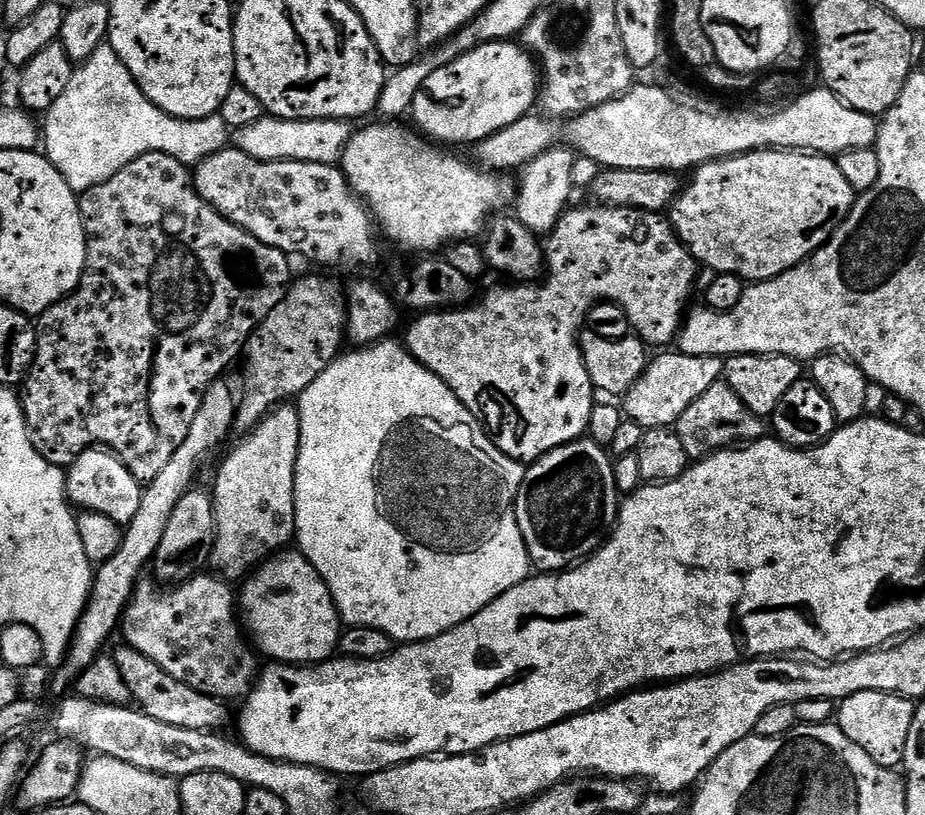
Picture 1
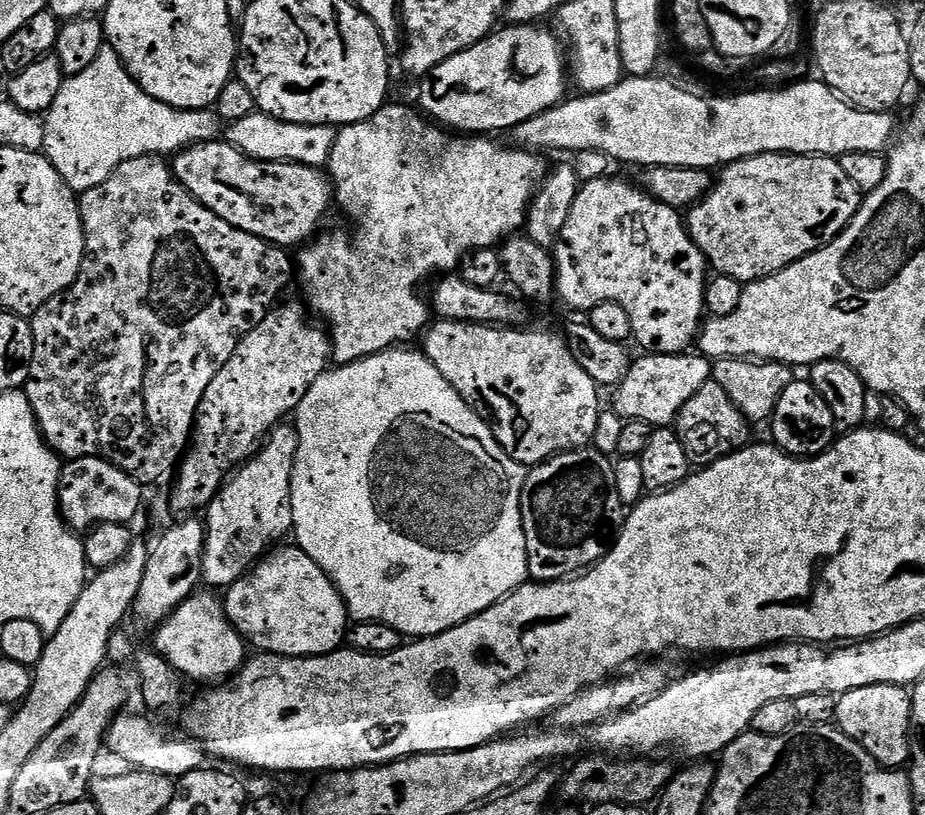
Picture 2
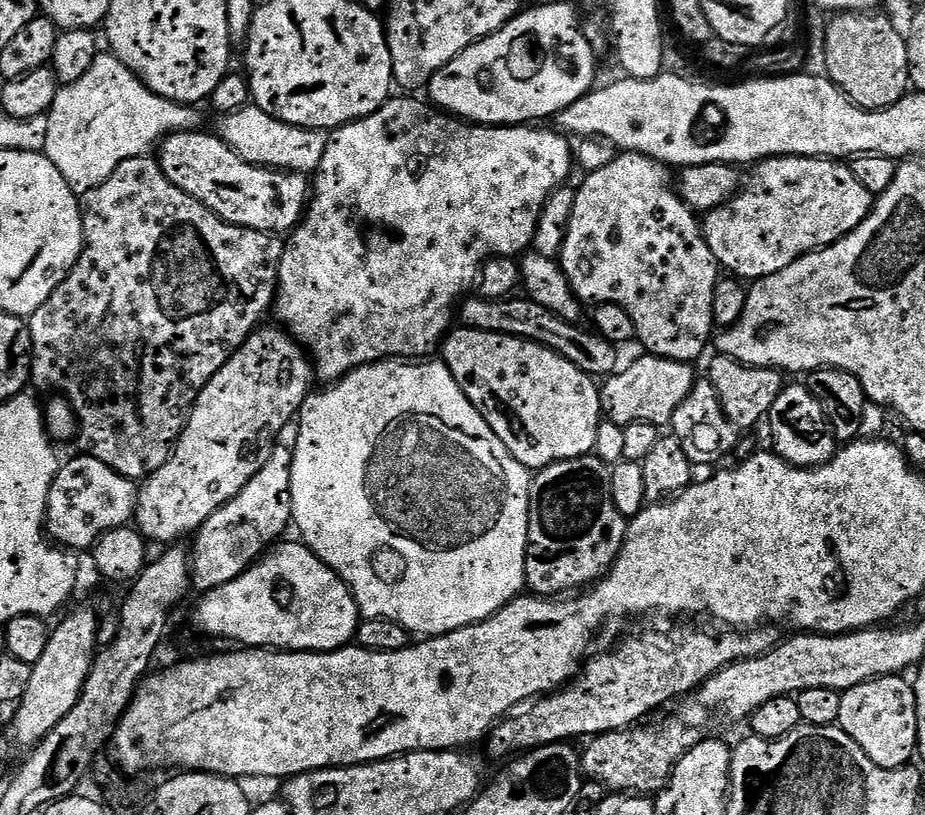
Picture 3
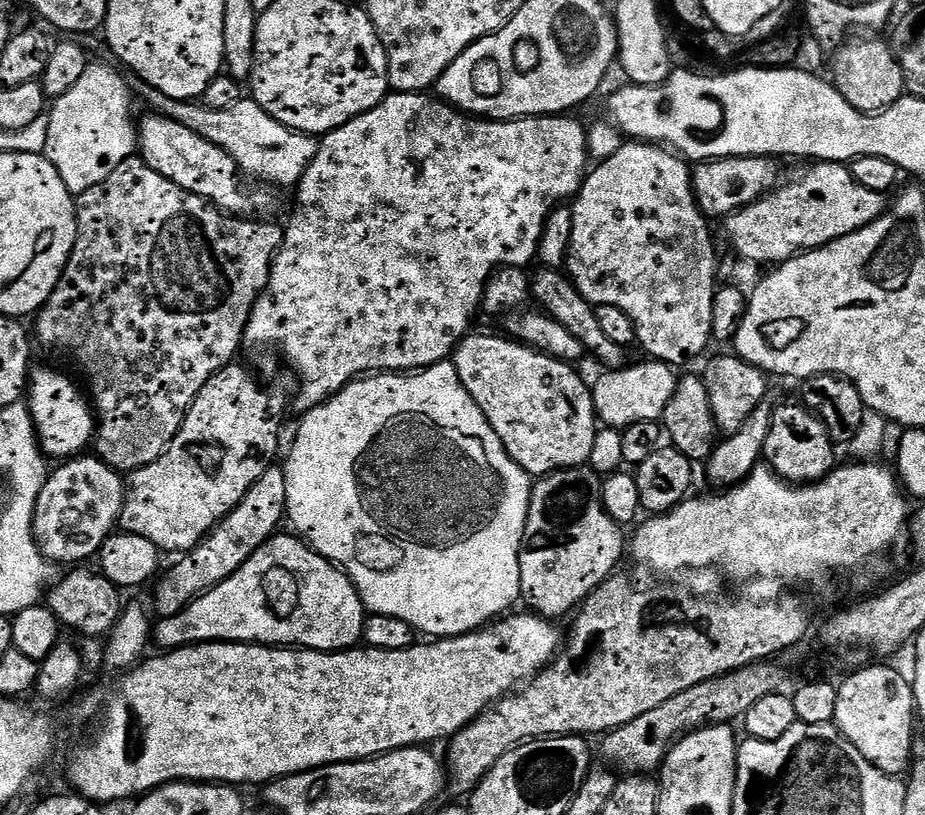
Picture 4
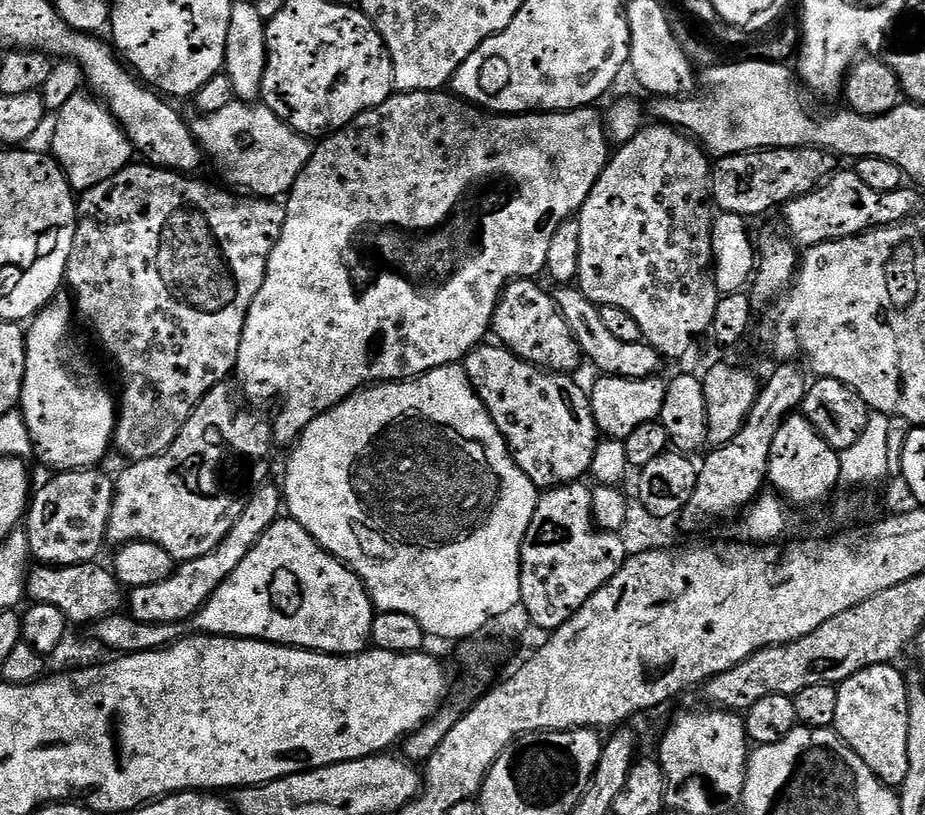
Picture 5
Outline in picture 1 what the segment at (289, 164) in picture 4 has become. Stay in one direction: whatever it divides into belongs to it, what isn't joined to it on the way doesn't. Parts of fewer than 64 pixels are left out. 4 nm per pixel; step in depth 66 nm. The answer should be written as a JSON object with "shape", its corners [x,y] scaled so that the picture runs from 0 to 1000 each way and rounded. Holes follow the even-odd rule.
{"shape":[[[286,141],[270,155],[254,158],[253,180],[280,196],[325,196],[345,201],[363,201],[378,166],[378,157],[371,147],[302,147]]]}

